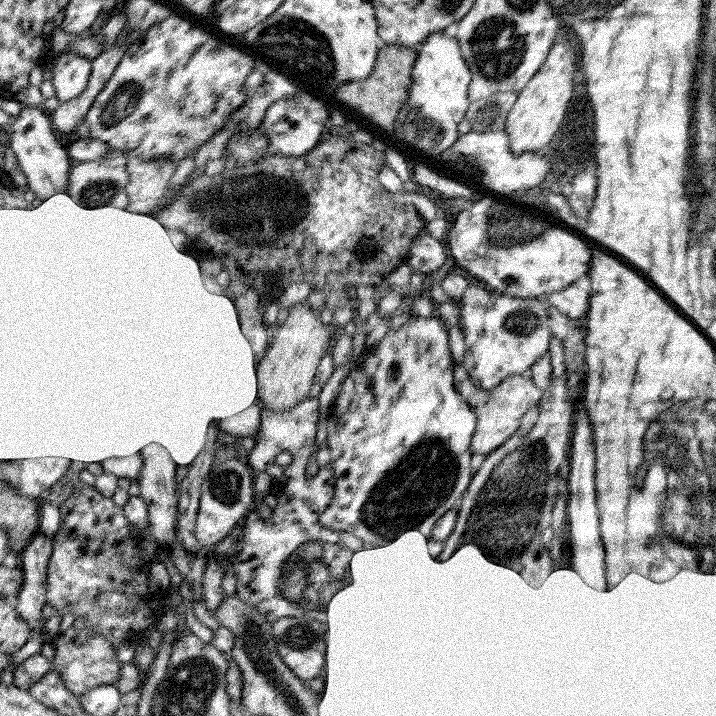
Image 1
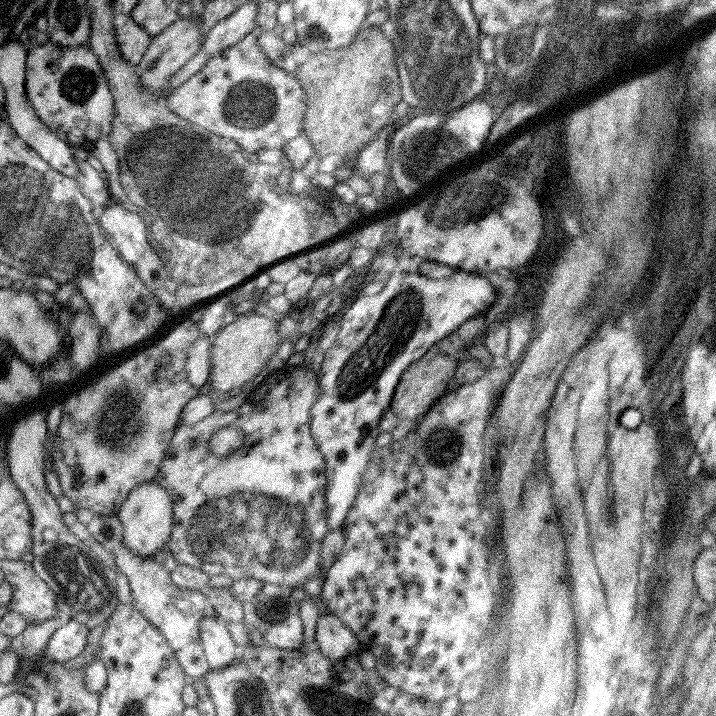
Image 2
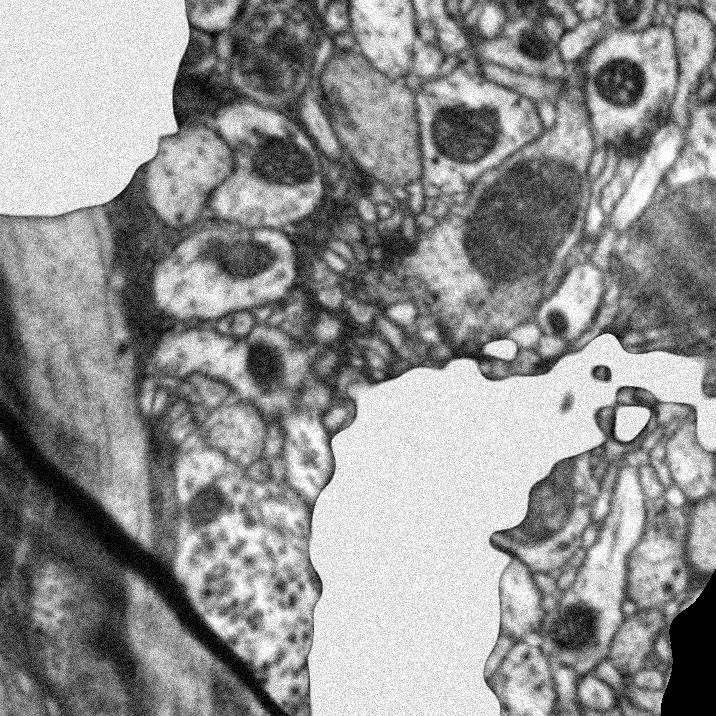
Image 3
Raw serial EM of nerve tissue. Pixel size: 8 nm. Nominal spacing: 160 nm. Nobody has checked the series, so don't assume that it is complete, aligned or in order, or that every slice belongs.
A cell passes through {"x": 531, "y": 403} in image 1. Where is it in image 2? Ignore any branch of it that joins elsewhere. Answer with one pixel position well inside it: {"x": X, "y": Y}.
{"x": 426, "y": 378}

